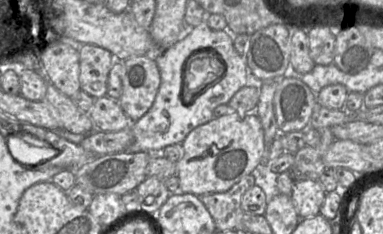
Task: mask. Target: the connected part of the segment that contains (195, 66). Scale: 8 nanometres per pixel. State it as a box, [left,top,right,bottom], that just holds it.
[184,52,225,94]

